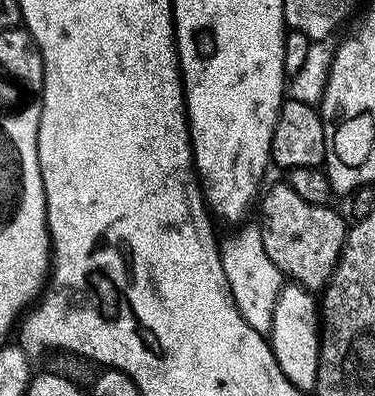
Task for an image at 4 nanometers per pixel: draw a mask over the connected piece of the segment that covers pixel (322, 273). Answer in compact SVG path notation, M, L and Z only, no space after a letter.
M280 181L267 191L259 199L259 226L267 257L271 257L271 261L281 270L282 276L289 278L290 275L293 278L290 280L298 284L328 284L345 244L347 223L341 220L339 212L332 211L332 206L303 201L303 198L295 193L295 189L289 187L285 181Z

